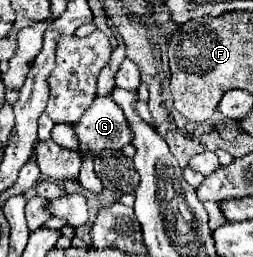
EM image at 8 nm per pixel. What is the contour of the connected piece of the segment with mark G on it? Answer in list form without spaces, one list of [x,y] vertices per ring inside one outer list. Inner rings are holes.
[[[96,97],[92,107],[82,115],[82,119],[74,123],[74,129],[80,139],[80,153],[92,153],[94,157],[102,149],[122,149],[132,141],[132,129],[128,127],[128,119],[110,97]]]

